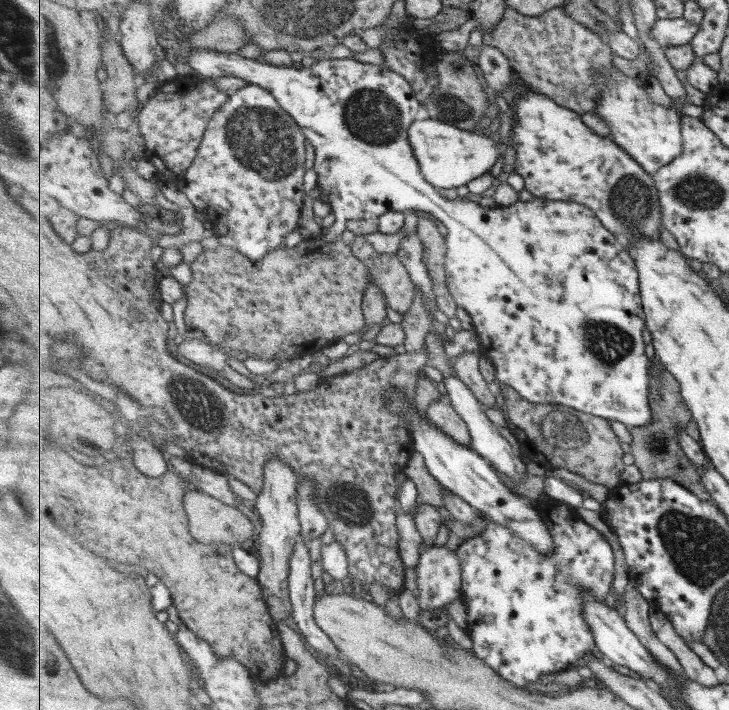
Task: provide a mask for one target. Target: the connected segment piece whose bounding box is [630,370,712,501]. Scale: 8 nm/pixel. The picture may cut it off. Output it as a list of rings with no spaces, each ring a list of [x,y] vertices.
[[[665,370],[663,376],[659,380],[655,380],[655,376],[650,376],[650,398],[652,399],[652,411],[654,414],[654,422],[650,426],[631,427],[633,434],[633,442],[631,442],[631,459],[641,471],[642,478],[671,478],[677,483],[688,487],[700,499],[706,501],[712,500],[712,495],[703,484],[703,478],[697,467],[685,455],[682,450],[681,442],[677,438],[678,432],[684,430],[687,422],[694,420],[692,411],[685,403],[680,382],[669,371]]]

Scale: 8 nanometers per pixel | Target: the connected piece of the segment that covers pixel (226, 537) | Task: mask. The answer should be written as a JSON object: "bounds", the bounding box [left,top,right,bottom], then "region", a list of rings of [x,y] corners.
{"bounds":[185,490,259,547],"region":[[[189,490],[185,494],[185,508],[189,517],[192,535],[202,543],[227,543],[233,547],[249,546],[254,544],[259,525],[254,517],[240,506],[223,504],[214,496],[205,491]]]}

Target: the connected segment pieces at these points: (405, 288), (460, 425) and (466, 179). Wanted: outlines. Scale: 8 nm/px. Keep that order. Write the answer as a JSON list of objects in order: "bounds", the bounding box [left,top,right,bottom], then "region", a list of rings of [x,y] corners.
[{"bounds":[370,253,415,314],"region":[[[397,253],[374,255],[370,265],[370,279],[385,293],[388,306],[405,314],[415,302],[415,285],[409,270]]]},{"bounds":[426,399,472,449],"region":[[[439,399],[430,404],[426,418],[447,436],[455,438],[457,442],[465,444],[472,449],[472,436],[468,428],[468,424],[455,411],[455,408],[449,401]]]},{"bounds":[409,115,501,189],"region":[[[422,115],[409,128],[409,142],[427,181],[437,189],[459,189],[487,174],[501,158],[501,143],[491,136],[460,129]]]}]

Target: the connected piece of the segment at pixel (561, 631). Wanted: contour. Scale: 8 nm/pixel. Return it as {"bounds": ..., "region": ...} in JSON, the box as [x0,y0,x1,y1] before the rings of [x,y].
{"bounds":[456,501,616,688],"region":[[[556,501],[551,511],[539,513],[555,541],[553,556],[541,554],[533,544],[492,521],[487,525],[485,535],[465,539],[456,546],[463,566],[462,595],[467,601],[468,631],[473,642],[471,651],[504,679],[521,688],[529,682],[539,682],[539,676],[575,666],[585,653],[597,649],[593,630],[583,618],[583,593],[593,591],[606,602],[615,579],[616,558],[611,543],[599,530],[591,528],[573,513],[571,505]]]}

